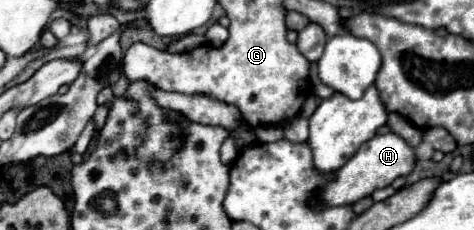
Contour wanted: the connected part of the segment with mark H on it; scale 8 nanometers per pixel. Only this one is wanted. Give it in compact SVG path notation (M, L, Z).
M389 132L383 136L375 136L369 142L365 142L359 152L347 160L345 166L341 166L335 172L335 180L329 182L329 186L321 188L319 202L323 206L343 206L343 204L355 204L357 200L373 194L377 188L389 186L395 178L411 174L415 168L415 152L413 146L403 140L401 136Z

